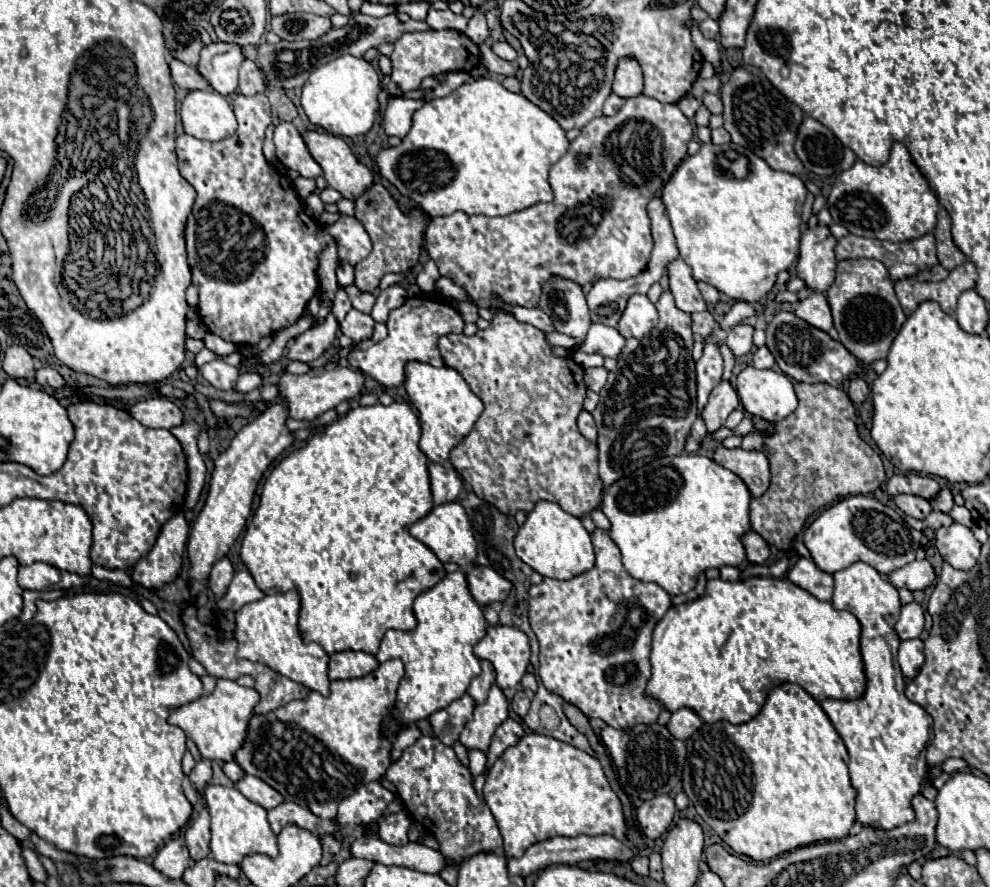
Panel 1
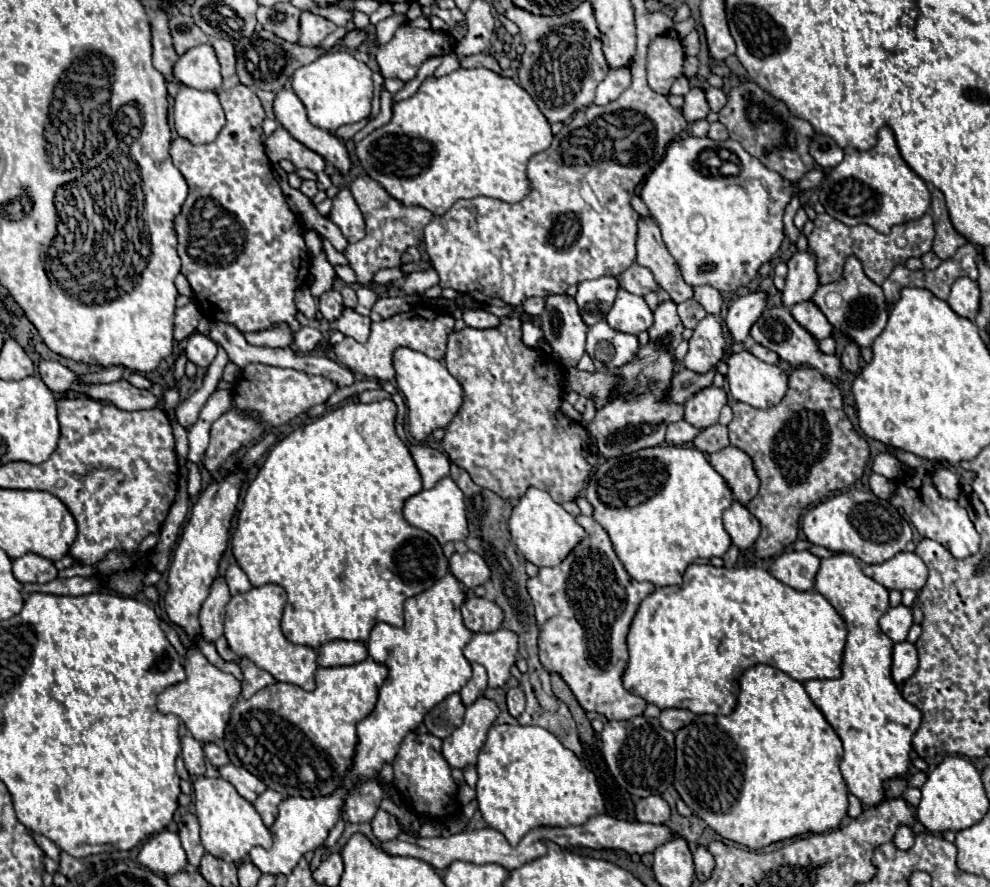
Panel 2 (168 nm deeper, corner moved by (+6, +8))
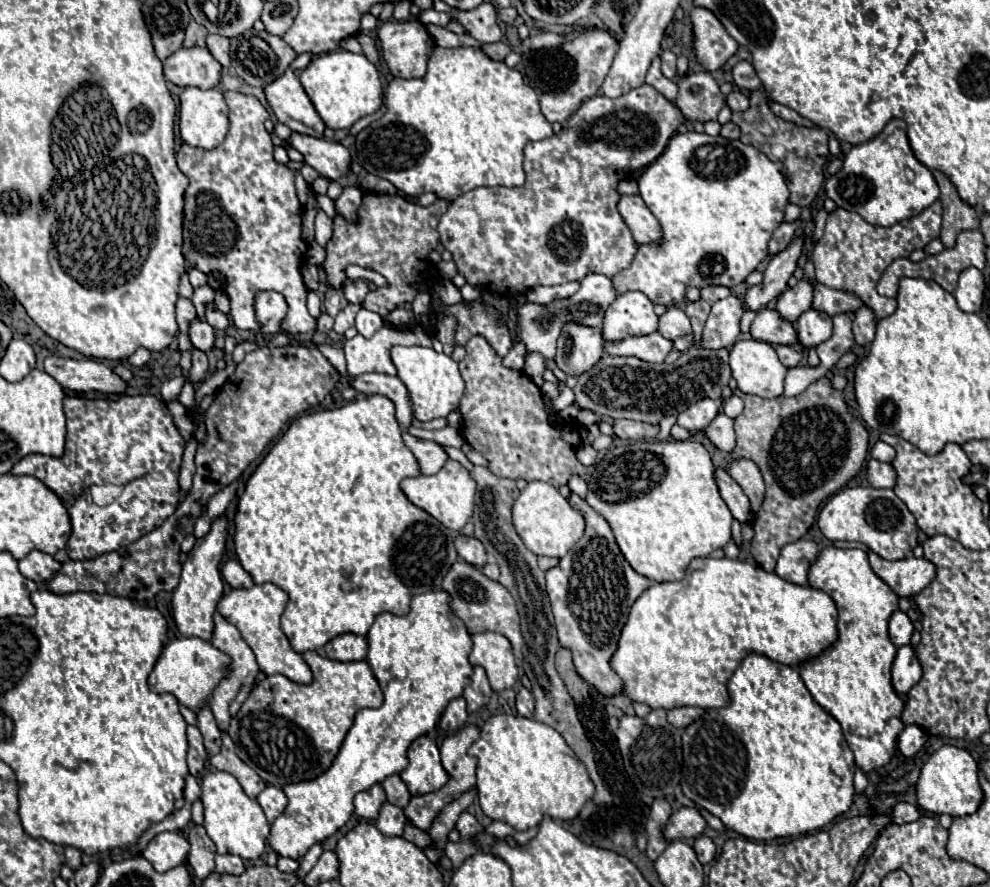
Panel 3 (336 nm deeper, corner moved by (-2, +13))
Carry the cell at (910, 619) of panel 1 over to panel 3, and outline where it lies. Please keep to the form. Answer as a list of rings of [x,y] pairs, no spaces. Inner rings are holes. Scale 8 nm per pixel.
[[[894,611],[892,617],[890,617],[890,639],[896,647],[902,647],[902,645],[908,645],[910,643],[910,637],[912,637],[912,621],[910,617],[904,613],[904,611]]]

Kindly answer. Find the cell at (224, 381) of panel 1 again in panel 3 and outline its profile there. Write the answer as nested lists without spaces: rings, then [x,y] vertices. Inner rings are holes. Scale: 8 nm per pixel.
[[[198,319],[192,321],[190,325],[190,341],[196,349],[200,351],[210,351],[216,345],[216,333],[214,327],[210,327],[208,323],[202,323]]]

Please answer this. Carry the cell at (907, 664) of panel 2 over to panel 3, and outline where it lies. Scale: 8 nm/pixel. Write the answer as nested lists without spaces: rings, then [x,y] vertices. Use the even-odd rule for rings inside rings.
[[[912,645],[900,647],[892,665],[892,683],[896,693],[900,695],[908,693],[920,681],[920,677],[922,677],[922,667],[914,647]]]

